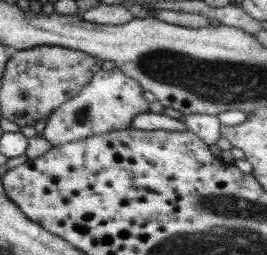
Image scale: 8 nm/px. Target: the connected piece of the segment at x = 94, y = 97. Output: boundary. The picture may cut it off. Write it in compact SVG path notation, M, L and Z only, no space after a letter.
M118 67L112 71L100 69L86 83L86 86L82 87L80 93L50 113L42 137L52 146L58 146L64 145L68 141L131 128L130 122L138 114L149 111L150 101L144 99L144 91L136 79L126 76Z

